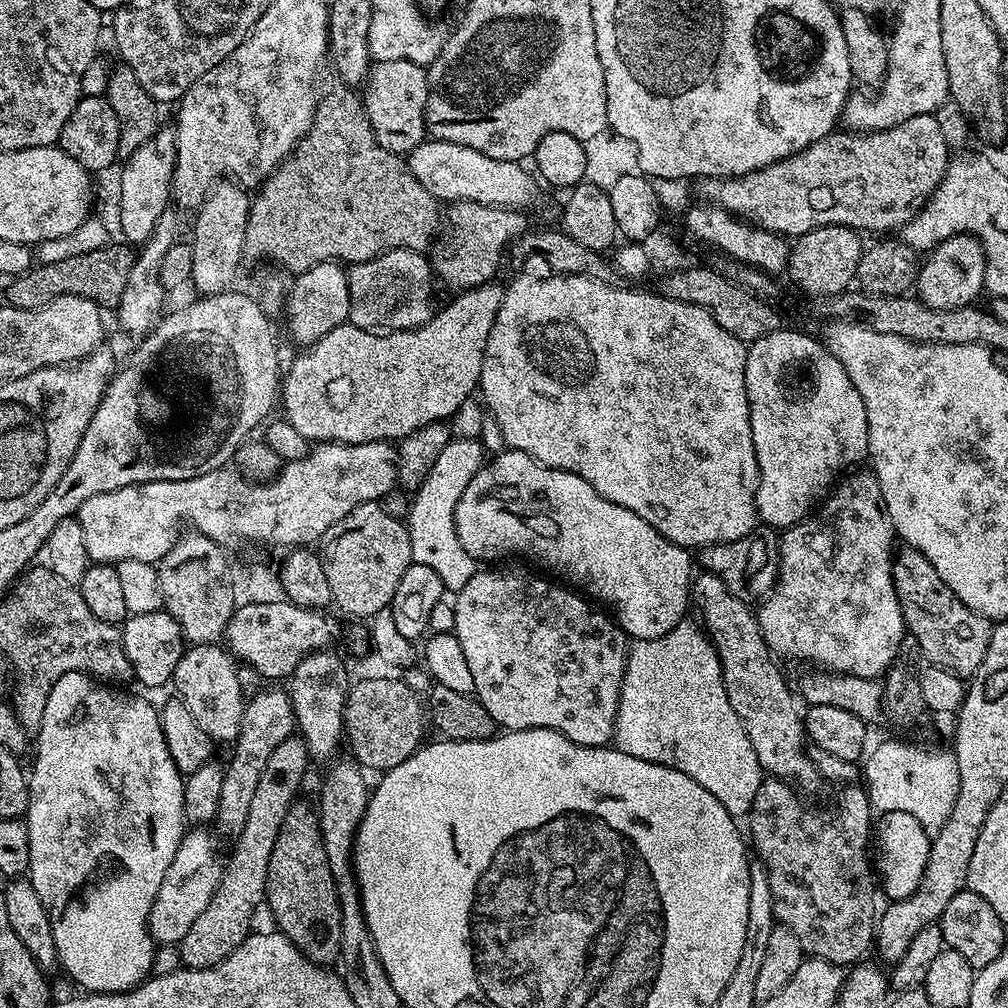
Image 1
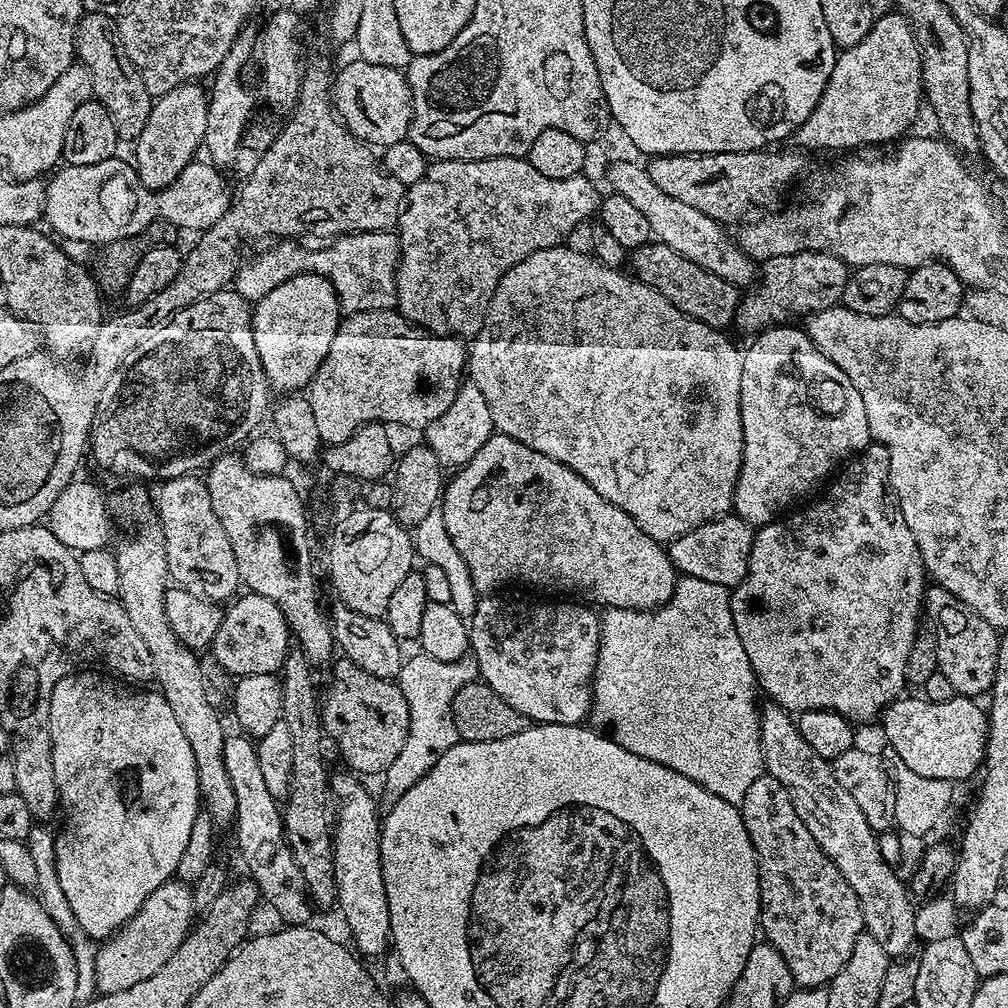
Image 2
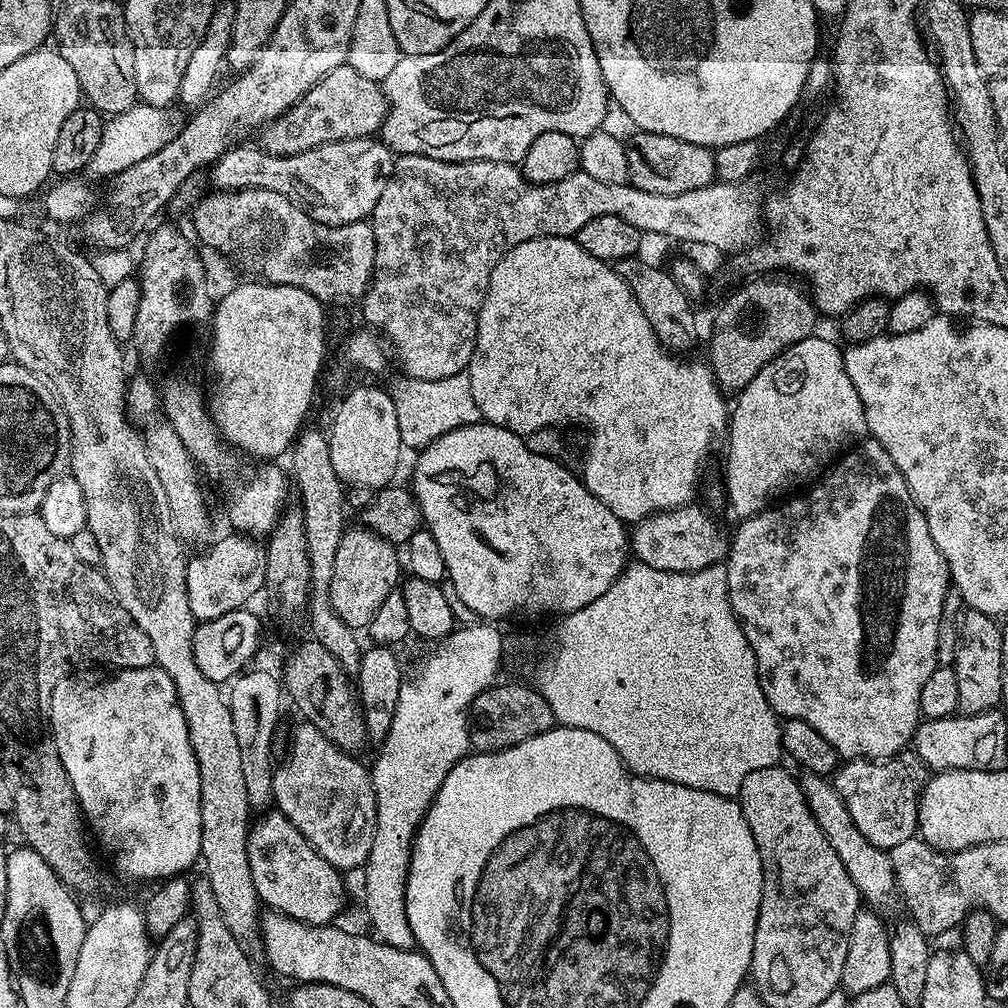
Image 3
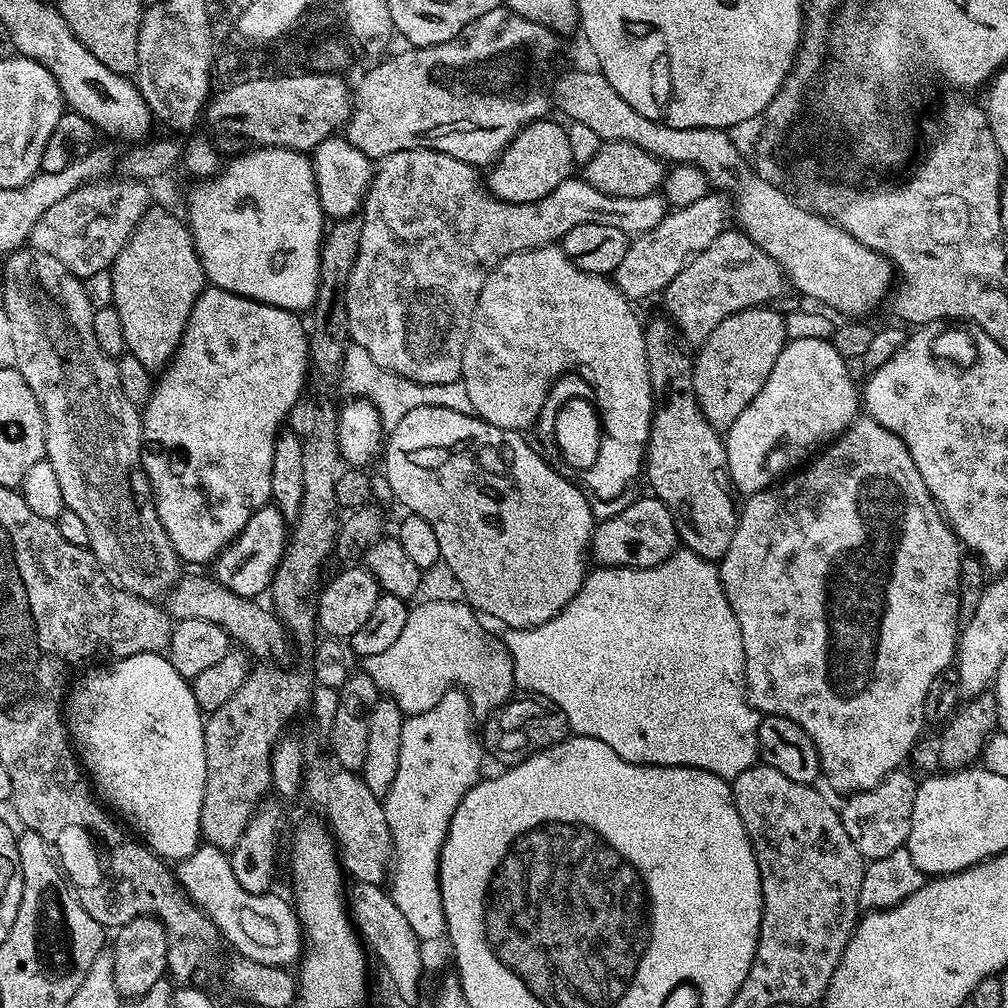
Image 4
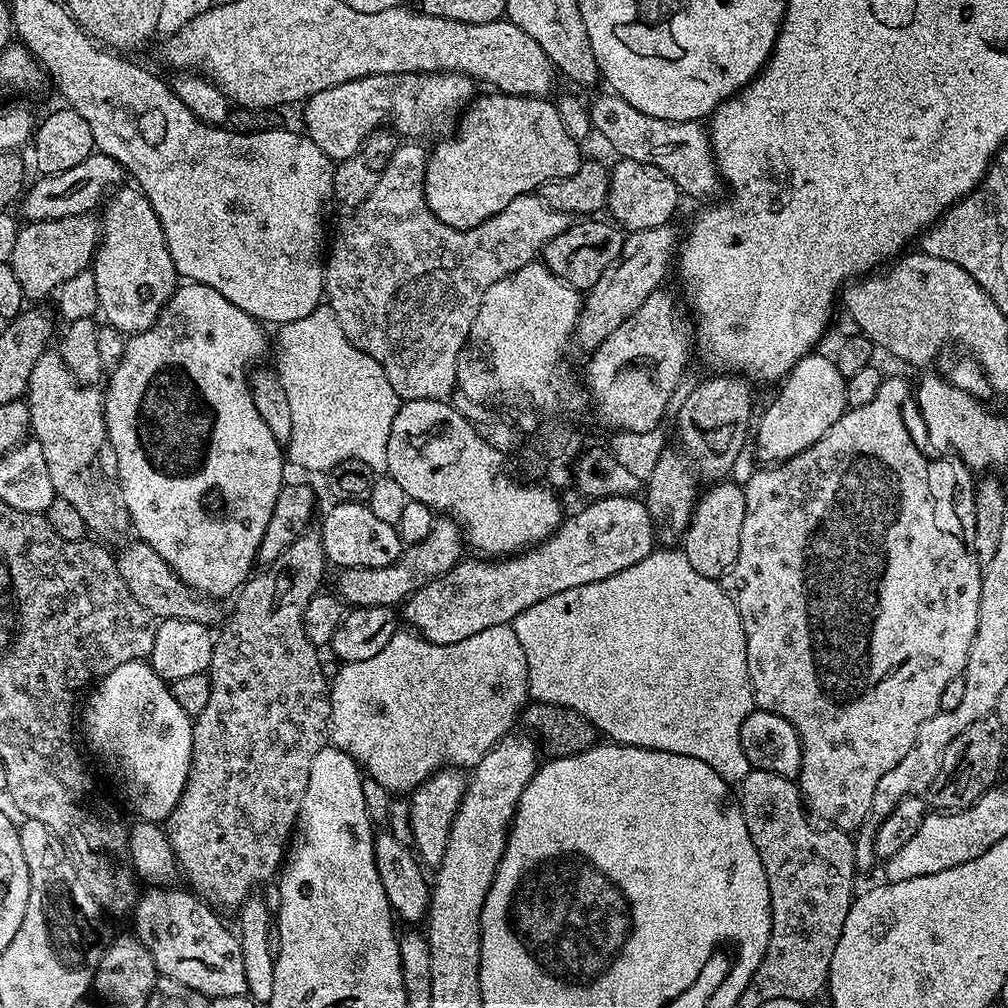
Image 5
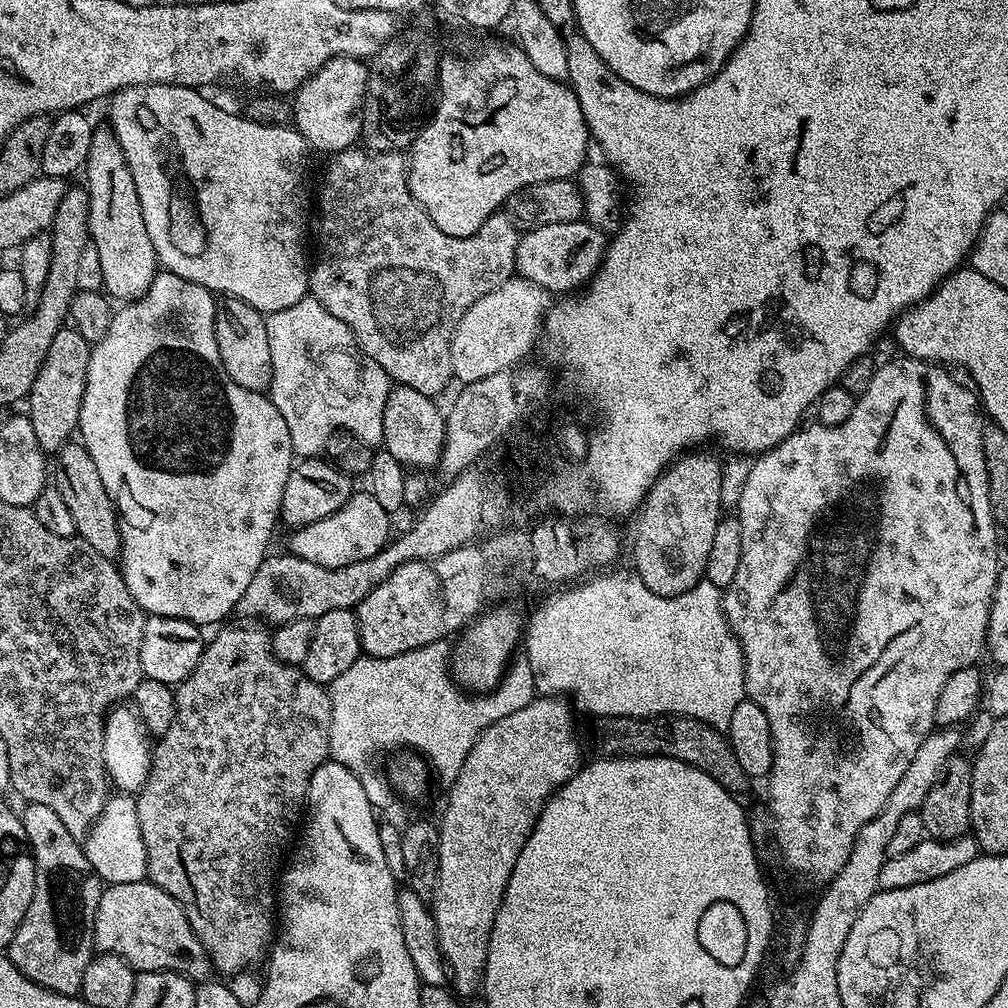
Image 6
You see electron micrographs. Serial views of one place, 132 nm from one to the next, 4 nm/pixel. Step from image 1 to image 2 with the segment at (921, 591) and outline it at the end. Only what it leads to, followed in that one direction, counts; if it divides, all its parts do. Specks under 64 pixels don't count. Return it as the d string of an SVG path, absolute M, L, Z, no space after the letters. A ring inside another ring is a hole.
M932 586L926 592L926 616L932 619L931 631L937 640L937 666L938 671L950 678L950 686L954 686L956 695L980 698L980 695L991 693L992 684L995 682L996 663L999 658L999 644L1001 633L986 622L966 602L954 598L950 590L939 586Z

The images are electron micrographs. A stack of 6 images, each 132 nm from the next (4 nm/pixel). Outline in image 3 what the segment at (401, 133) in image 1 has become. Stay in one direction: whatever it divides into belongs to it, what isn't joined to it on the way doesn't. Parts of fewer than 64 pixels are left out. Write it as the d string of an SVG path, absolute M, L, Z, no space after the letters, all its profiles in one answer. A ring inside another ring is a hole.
M346 63L338 66L338 70L330 70L330 74L318 81L295 106L265 124L262 147L275 156L293 156L314 150L314 146L326 142L375 137L384 125L387 112L388 100L384 97L383 87L375 80L362 78L358 70Z

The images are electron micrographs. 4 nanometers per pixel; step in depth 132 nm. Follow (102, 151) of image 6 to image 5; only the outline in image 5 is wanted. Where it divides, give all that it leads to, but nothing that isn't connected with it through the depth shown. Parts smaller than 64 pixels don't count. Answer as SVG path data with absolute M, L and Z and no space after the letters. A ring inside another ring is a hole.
M135 186L115 189L103 201L103 212L96 255L90 265L94 282L98 282L100 312L107 323L122 333L145 332L154 326L164 304L178 287L176 267L166 246L162 222L158 222L154 206L150 206Z

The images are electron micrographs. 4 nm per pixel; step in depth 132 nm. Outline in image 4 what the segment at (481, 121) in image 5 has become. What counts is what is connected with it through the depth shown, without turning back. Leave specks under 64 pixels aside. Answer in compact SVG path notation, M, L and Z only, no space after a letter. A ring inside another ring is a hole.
M552 118L536 120L510 142L510 146L486 172L486 187L493 196L506 202L525 204L546 198L563 180L573 175L567 127L555 124Z

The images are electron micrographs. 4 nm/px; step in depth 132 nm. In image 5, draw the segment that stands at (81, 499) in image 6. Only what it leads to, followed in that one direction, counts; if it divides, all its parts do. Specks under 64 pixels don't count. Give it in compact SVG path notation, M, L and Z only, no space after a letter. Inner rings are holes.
M143 542L135 543L128 544L121 552L115 553L116 565L118 574L122 574L122 582L126 582L126 590L134 594L138 606L147 610L149 616L160 620L185 620L209 626L215 625L216 619L221 619L220 608L216 605L219 603L215 599L202 596L193 588L187 588L154 550L154 546Z

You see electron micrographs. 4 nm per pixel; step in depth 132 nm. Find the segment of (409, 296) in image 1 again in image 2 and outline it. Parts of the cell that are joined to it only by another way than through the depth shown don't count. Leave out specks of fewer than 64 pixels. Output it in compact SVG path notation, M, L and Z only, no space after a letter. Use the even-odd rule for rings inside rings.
M395 231L353 232L350 235L337 236L327 243L330 245L320 250L308 250L300 246L299 241L292 238L279 241L277 244L279 245L274 250L266 251L250 266L243 265L233 279L234 290L249 303L254 304L257 300L261 300L274 290L275 286L280 286L282 282L288 281L292 277L300 276L302 273L315 273L327 278L334 287L335 294L339 298L340 309L345 315L392 308L395 305L396 268L400 260L400 241Z

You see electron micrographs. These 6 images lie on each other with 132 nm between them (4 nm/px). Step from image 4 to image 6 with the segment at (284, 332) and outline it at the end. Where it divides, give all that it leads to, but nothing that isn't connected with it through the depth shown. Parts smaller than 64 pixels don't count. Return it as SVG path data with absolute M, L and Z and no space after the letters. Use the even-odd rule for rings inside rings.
M157 271L146 294L117 307L112 313L110 330L106 330L105 336L91 345L90 362L86 366L86 390L82 394L78 425L79 439L90 458L94 458L94 466L98 466L98 474L102 477L102 486L106 486L106 494L110 494L116 504L116 515L120 518L118 567L126 582L126 590L130 590L134 602L138 602L138 606L148 616L182 618L197 626L216 623L219 625L224 622L219 620L236 612L236 604L242 594L246 594L250 578L258 574L258 566L269 555L268 543L271 542L272 531L280 520L282 490L286 490L286 478L290 478L294 467L294 453L290 430L286 430L286 418L278 414L265 393L251 392L238 386L238 382L234 382L234 378L226 374L226 366L222 366L222 354L218 354L216 341L217 307L217 297L206 286L198 286L198 282L178 278L178 274L173 272Z

